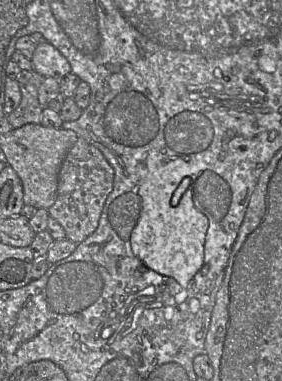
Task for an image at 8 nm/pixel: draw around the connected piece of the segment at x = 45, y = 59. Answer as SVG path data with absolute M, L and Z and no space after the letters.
M47 41L37 44L31 57L32 70L45 77L62 79L71 72L68 60Z

